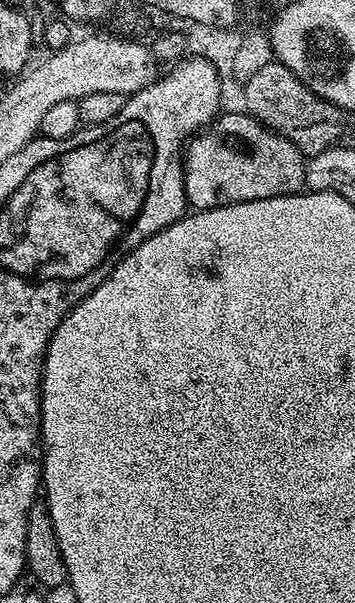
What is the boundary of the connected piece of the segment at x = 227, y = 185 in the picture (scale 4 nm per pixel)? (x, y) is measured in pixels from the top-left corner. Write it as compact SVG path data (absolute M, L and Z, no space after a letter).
M247 111L228 112L217 115L211 124L187 141L182 153L184 166L184 189L193 209L221 208L242 202L258 202L266 198L294 196L305 191L306 157L289 140L282 138L248 115Z

